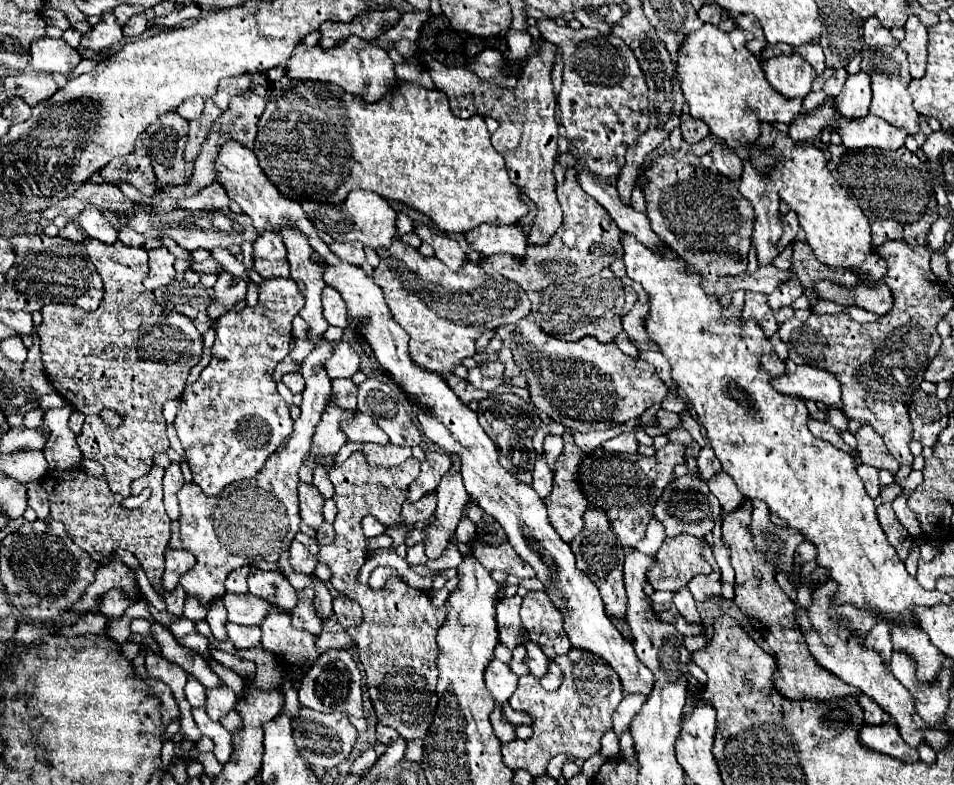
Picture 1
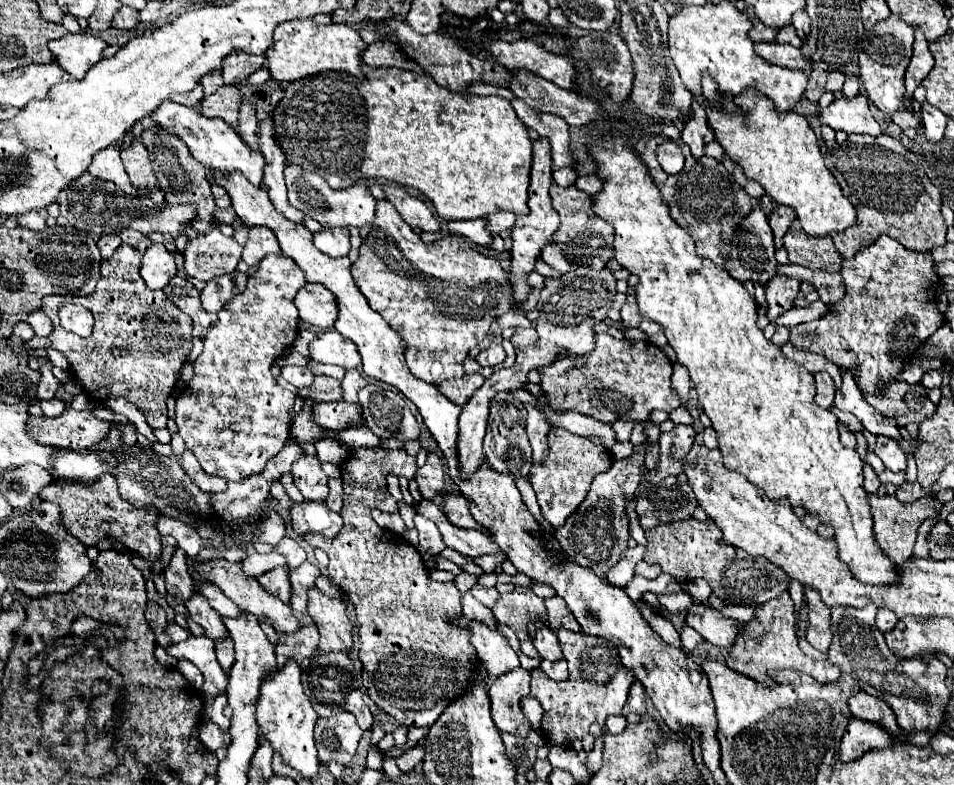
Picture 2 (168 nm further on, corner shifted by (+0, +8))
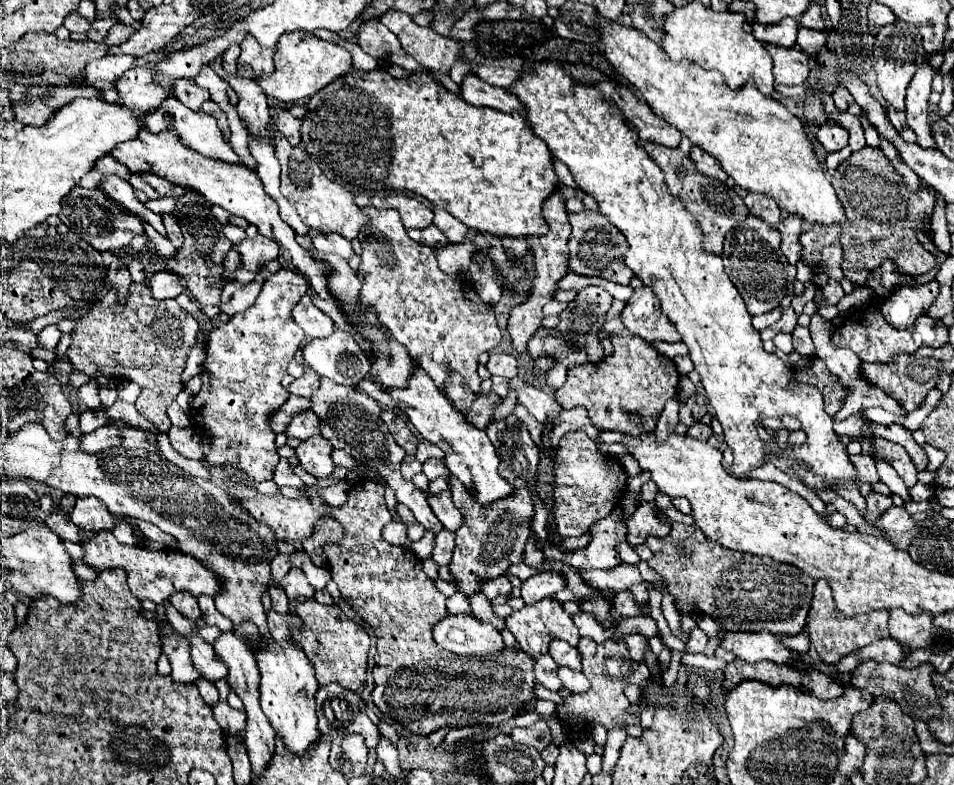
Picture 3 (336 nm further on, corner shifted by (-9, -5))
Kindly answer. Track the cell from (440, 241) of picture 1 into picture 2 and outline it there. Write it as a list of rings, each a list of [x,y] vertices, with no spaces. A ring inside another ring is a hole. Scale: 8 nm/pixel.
[[[383,186],[383,192],[387,200],[399,210],[401,218],[407,224],[411,224],[413,228],[419,226],[423,232],[439,232],[441,222],[435,218],[435,214],[423,200],[419,200],[417,196],[411,196],[409,192],[397,186]]]

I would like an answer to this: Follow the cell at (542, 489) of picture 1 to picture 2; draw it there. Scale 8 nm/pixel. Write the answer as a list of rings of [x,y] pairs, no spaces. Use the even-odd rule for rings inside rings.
[[[525,406],[527,408],[527,436],[531,440],[533,448],[533,462],[541,462],[543,454],[547,454],[547,434],[549,434],[549,424],[545,418],[535,410],[535,406]]]

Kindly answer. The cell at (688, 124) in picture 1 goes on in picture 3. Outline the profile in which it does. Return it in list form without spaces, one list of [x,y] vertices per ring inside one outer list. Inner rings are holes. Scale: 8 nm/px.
[[[692,147],[692,153],[690,153],[692,161],[696,163],[696,169],[708,177],[714,177],[714,179],[720,179],[720,181],[726,181],[728,175],[720,169],[718,165],[718,159],[712,159],[712,155],[708,155],[706,151],[700,151],[700,147]]]

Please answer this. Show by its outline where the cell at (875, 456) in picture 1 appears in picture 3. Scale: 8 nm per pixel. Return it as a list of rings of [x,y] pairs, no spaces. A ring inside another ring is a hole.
[[[874,437],[874,449],[876,449],[876,453],[878,453],[884,461],[888,461],[888,463],[896,469],[896,473],[902,477],[902,481],[906,483],[908,489],[916,485],[916,481],[918,481],[918,479],[916,479],[916,467],[914,467],[914,463],[910,461],[908,453],[906,453],[900,445],[890,443],[890,441],[886,441],[886,439]]]

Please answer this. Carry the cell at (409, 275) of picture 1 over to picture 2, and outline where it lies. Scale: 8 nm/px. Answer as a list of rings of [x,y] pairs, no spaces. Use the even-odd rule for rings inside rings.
[[[389,200],[377,202],[375,220],[363,226],[359,232],[363,244],[359,248],[357,262],[353,262],[351,266],[353,280],[363,292],[363,296],[369,300],[369,306],[379,312],[405,340],[405,358],[411,374],[429,384],[439,384],[449,378],[461,378],[465,374],[463,360],[467,358],[469,350],[487,336],[491,322],[499,314],[527,314],[539,302],[539,290],[533,288],[527,298],[527,306],[523,306],[523,310],[515,310],[515,306],[511,306],[511,286],[507,286],[507,274],[503,272],[499,260],[483,256],[459,236],[441,238],[437,242],[425,244],[421,236],[415,234],[407,222],[403,222],[403,218]]]

